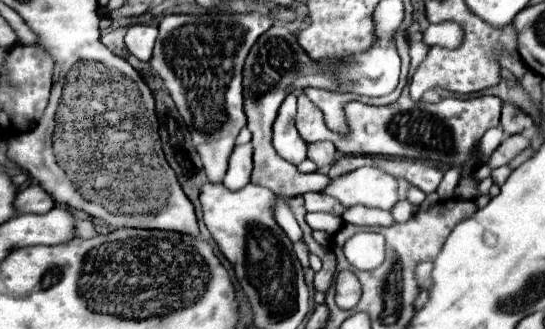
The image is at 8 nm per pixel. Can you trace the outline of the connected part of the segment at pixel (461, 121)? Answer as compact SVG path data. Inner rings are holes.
M406 85L400 99L386 107L372 107L358 101L348 103L346 117L352 133L348 137L340 137L324 125L324 115L318 111L318 107L314 107L306 95L300 95L296 127L306 143L332 141L342 155L384 155L402 159L422 159L442 169L462 167L466 171L466 177L462 177L462 181L458 183L456 197L478 199L478 181L472 175L472 167L476 167L476 145L490 127L496 127L500 123L500 107L502 101L498 97L442 99L438 103L412 101Z

